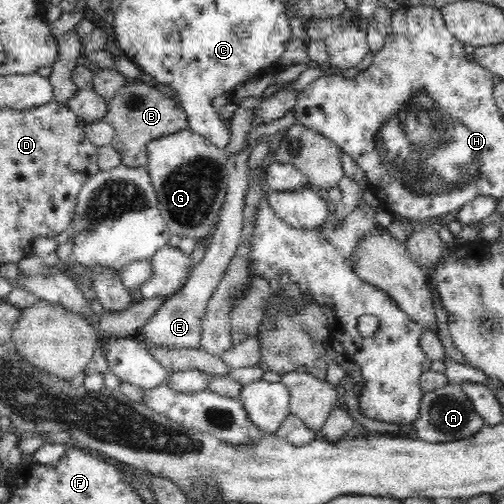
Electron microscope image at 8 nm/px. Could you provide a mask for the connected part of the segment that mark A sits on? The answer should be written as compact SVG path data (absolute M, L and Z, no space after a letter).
M457 384L444 385L442 388L424 393L421 398L417 419L410 424L420 440L431 443L452 442L475 435L484 425L481 417L474 409L471 401L462 394Z

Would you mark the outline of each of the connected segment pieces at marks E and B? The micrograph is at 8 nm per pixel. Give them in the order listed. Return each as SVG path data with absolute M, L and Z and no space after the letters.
M244 146L240 152L228 155L227 170L229 175L228 186L225 192L225 201L222 205L219 220L215 225L214 232L210 237L210 244L206 248L203 259L192 269L187 282L173 296L170 296L158 312L139 329L140 337L148 339L148 343L166 346L168 348L198 348L201 344L200 324L205 315L208 302L219 285L219 282L237 252L241 240L243 228L243 208L246 202L248 190L252 184L248 178L248 156L250 148Z
M137 80L130 81L122 88L119 88L116 96L107 104L108 112L104 116L104 120L115 131L115 138L112 140L111 146L121 155L121 165L124 167L147 167L147 147L150 141L189 128L186 114L178 102L174 102L157 88L150 87L146 83Z

